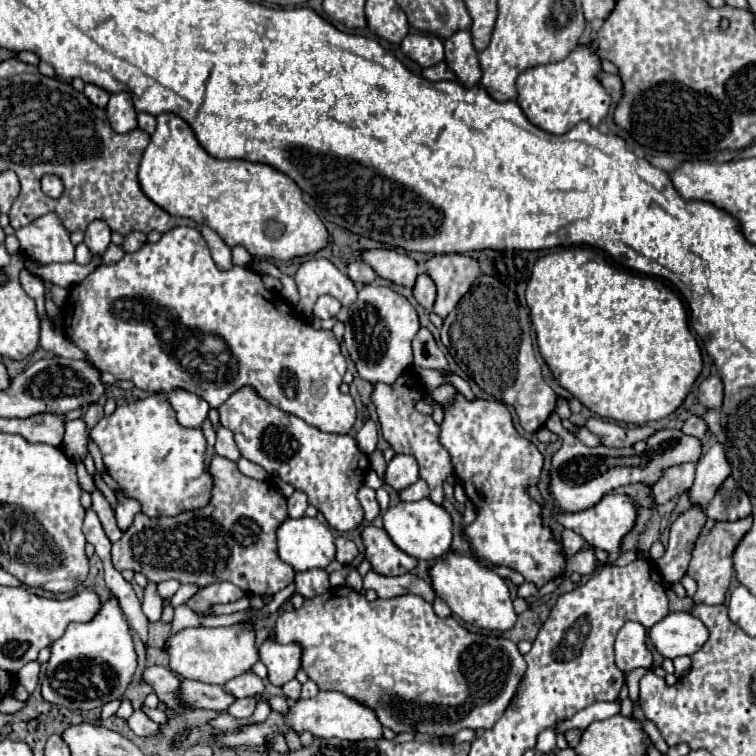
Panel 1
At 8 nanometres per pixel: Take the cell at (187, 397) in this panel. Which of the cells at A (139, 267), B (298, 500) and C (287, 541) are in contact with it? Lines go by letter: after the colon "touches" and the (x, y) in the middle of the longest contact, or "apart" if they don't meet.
A: touches (191, 392)
B: apart
C: apart

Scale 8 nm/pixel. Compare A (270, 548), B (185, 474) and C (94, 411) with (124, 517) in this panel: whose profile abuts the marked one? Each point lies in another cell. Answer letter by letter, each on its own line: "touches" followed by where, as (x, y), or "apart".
A: touches (132, 522)
B: touches (131, 498)
C: apart

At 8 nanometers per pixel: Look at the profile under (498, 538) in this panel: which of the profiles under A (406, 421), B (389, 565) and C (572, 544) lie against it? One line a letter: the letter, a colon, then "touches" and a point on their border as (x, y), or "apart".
A: touches (445, 449)
B: apart
C: touches (563, 548)

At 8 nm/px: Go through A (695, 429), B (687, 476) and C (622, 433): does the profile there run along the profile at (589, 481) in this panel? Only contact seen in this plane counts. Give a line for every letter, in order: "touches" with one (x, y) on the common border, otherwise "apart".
A: touches (688, 434)
B: touches (671, 466)
C: touches (631, 444)

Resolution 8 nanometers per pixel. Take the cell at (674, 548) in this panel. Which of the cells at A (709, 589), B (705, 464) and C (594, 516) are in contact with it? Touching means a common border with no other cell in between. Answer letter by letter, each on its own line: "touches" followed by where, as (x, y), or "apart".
A: touches (694, 545)
B: touches (699, 506)
C: apart

